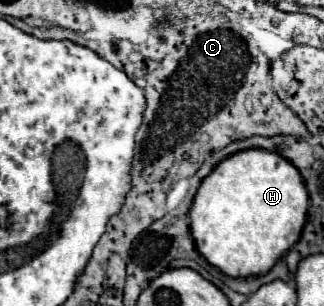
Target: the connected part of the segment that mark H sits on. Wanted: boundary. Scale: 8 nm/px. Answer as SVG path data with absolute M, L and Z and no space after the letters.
M246 150L222 160L210 176L206 176L196 192L194 204L190 208L190 232L196 242L198 252L218 270L232 278L248 278L266 274L280 258L290 250L302 232L308 210L308 192L302 184L302 176L294 164L276 152L266 150Z

